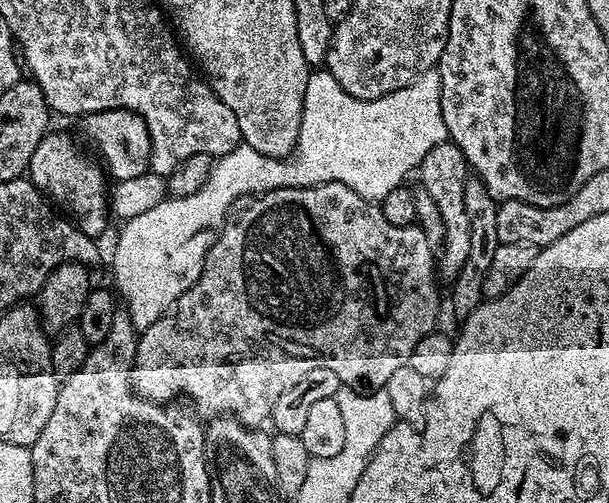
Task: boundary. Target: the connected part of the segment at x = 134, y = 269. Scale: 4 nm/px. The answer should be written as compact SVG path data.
M326 68L317 69L308 75L300 135L296 149L288 157L268 158L249 146L236 146L229 154L213 161L208 179L202 188L198 188L198 192L194 192L194 196L165 197L163 202L150 208L150 212L142 212L142 216L134 216L121 225L124 227L116 238L116 251L112 254L115 293L137 331L150 328L150 324L154 324L154 320L158 320L158 316L170 309L174 300L178 300L178 296L182 296L182 292L186 292L198 280L204 270L209 248L214 244L217 234L224 229L230 211L237 205L236 198L259 196L267 190L277 190L279 186L318 186L322 182L341 182L346 184L346 188L354 188L358 196L378 204L387 194L394 192L394 188L405 185L407 178L404 177L419 167L426 152L447 138L446 124L442 120L439 69L427 70L406 88L398 88L369 102L350 96Z

